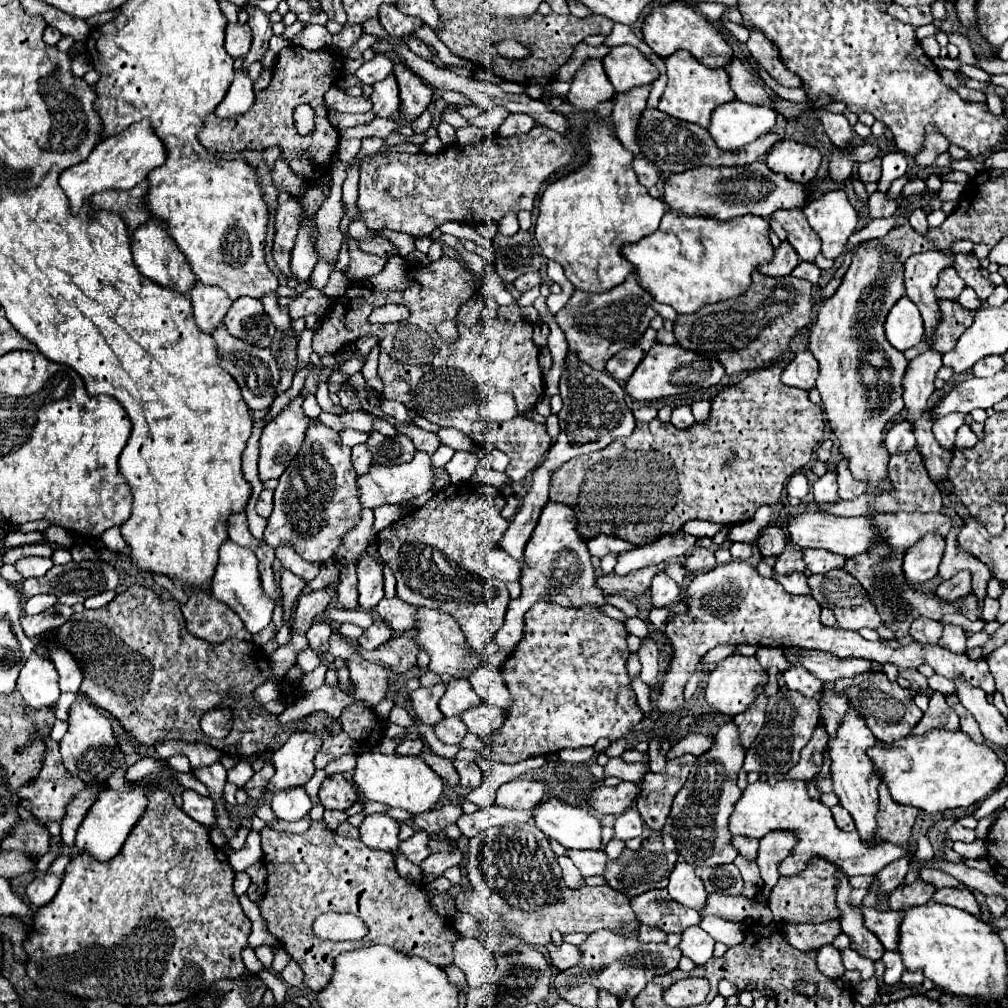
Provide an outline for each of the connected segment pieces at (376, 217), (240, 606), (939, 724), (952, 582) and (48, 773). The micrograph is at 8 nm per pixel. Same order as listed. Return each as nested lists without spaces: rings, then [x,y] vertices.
[[[533,127],[525,135],[499,137],[491,135],[477,145],[451,145],[439,155],[409,155],[409,153],[375,153],[359,161],[361,181],[357,207],[369,229],[391,229],[409,233],[413,237],[429,235],[445,221],[459,221],[467,225],[479,225],[483,221],[499,221],[509,211],[519,213],[523,209],[533,211],[535,197],[541,183],[553,175],[559,167],[573,161],[571,143],[549,127]]]
[[[229,539],[219,549],[219,563],[213,575],[213,583],[211,583],[213,597],[217,597],[217,601],[225,603],[227,607],[231,607],[241,617],[249,633],[259,633],[261,629],[265,629],[271,623],[271,613],[275,607],[275,601],[269,599],[261,587],[257,563],[259,561],[251,549],[245,549]]]
[[[935,693],[929,701],[929,709],[925,711],[923,719],[917,723],[917,727],[913,731],[927,733],[929,729],[947,729],[947,731],[957,731],[959,729],[959,717],[955,715],[955,711],[947,705],[945,695]]]
[[[967,571],[957,573],[949,581],[941,581],[935,589],[935,595],[941,597],[941,601],[945,601],[945,603],[955,603],[957,599],[965,597],[967,593],[971,593],[971,575]]]
[[[49,735],[43,737],[45,745],[47,745],[47,751],[45,751],[45,761],[43,761],[43,769],[39,773],[39,777],[27,785],[23,785],[19,789],[19,797],[21,797],[21,805],[31,811],[37,819],[41,819],[43,823],[47,821],[63,821],[63,815],[65,815],[65,807],[67,803],[71,801],[71,797],[75,793],[79,793],[85,783],[77,777],[73,777],[65,767],[63,767],[63,761],[61,761],[61,753],[59,753],[59,743],[53,741]]]

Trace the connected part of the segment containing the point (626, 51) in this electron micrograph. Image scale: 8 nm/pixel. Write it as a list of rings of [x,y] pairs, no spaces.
[[[633,45],[613,47],[611,53],[603,59],[603,67],[617,93],[651,85],[659,77],[657,67]]]

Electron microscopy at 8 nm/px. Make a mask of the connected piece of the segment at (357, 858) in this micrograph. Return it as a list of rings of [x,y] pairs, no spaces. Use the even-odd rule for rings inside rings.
[[[313,821],[311,827],[305,833],[287,833],[287,831],[273,831],[269,827],[261,829],[261,849],[263,849],[263,863],[267,869],[267,879],[265,879],[265,895],[261,901],[257,901],[257,907],[261,911],[261,917],[267,923],[267,929],[283,943],[287,953],[297,961],[297,965],[305,973],[305,987],[311,991],[321,991],[333,973],[333,961],[337,955],[345,951],[353,951],[359,947],[369,947],[377,943],[385,943],[389,947],[395,947],[397,951],[405,955],[417,955],[427,959],[429,963],[445,969],[453,963],[453,945],[461,937],[455,927],[445,919],[443,915],[435,913],[431,909],[429,897],[425,887],[413,881],[407,881],[399,877],[395,869],[395,855],[389,851],[377,851],[365,847],[363,841],[355,839],[343,839],[337,833],[329,831],[325,821]],[[321,913],[355,913],[365,921],[369,927],[367,937],[359,941],[345,941],[345,943],[335,943],[335,941],[321,941],[311,925]]]

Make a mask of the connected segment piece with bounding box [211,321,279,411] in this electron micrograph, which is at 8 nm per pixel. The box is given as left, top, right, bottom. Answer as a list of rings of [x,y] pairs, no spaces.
[[[221,321],[221,325],[215,329],[215,333],[211,335],[215,341],[215,349],[219,353],[219,363],[221,367],[231,373],[235,377],[235,381],[241,387],[243,393],[243,401],[247,403],[249,409],[265,409],[273,403],[273,393],[275,387],[279,383],[279,369],[277,369],[277,361],[271,353],[271,349],[261,349],[261,347],[253,347],[237,337],[233,337],[227,329],[225,323]]]

